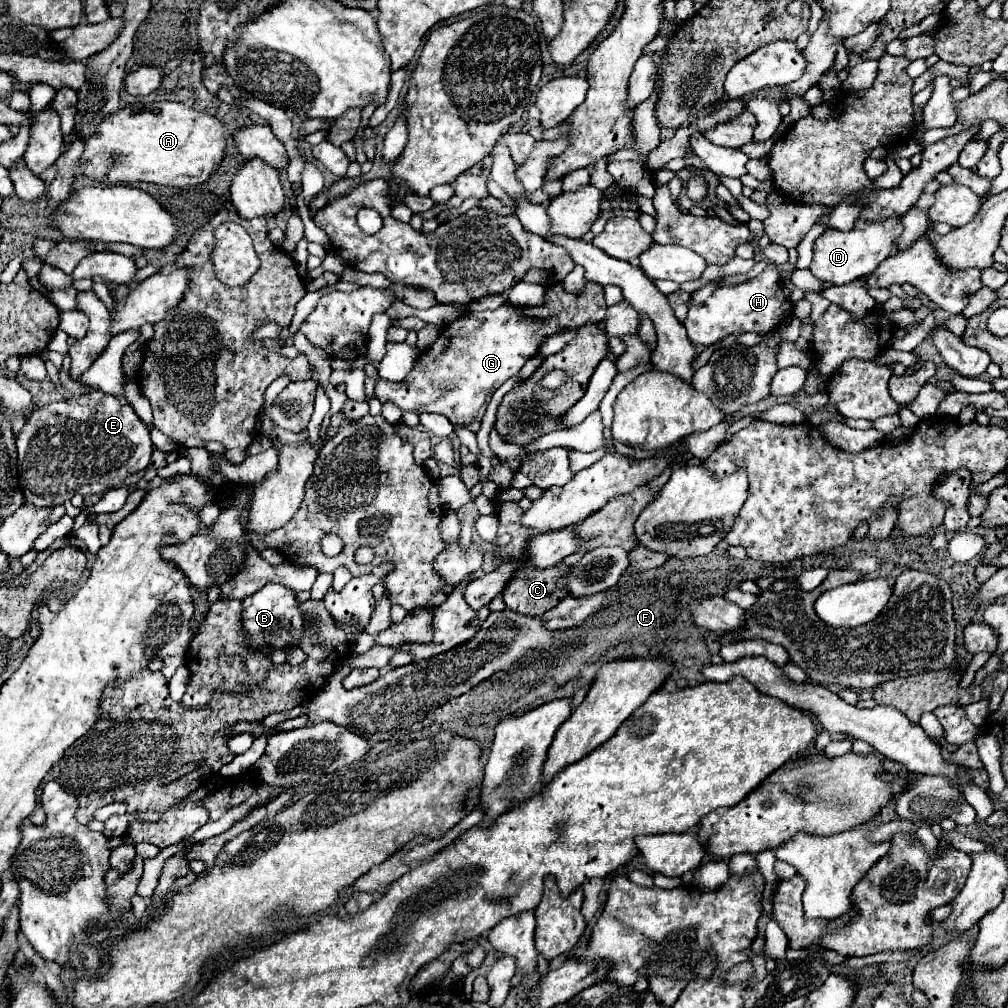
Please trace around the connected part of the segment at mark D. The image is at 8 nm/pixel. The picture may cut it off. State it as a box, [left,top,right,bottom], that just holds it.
[810,216,904,286]

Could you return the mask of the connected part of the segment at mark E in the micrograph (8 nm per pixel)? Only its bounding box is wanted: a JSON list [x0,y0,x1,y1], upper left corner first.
[16,390,154,506]

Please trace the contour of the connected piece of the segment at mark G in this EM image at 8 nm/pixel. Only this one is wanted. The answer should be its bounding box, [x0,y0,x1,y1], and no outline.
[376,282,606,432]

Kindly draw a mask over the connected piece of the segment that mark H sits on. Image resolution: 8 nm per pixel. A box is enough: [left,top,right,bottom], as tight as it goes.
[684,264,792,346]

